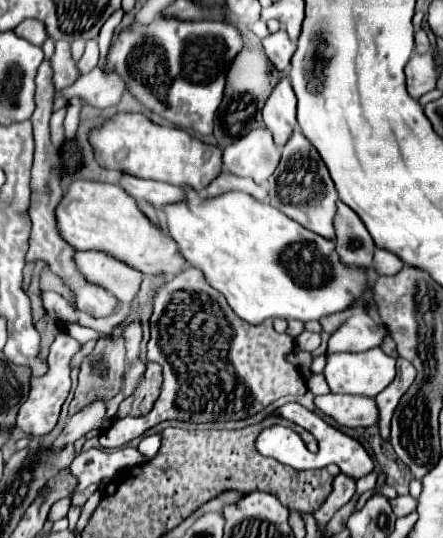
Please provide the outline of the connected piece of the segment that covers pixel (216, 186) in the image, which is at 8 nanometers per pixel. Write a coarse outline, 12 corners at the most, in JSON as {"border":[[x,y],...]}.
{"border":[[222,171],[206,195],[216,197],[226,191],[244,191],[262,201],[266,189],[250,179]]}

